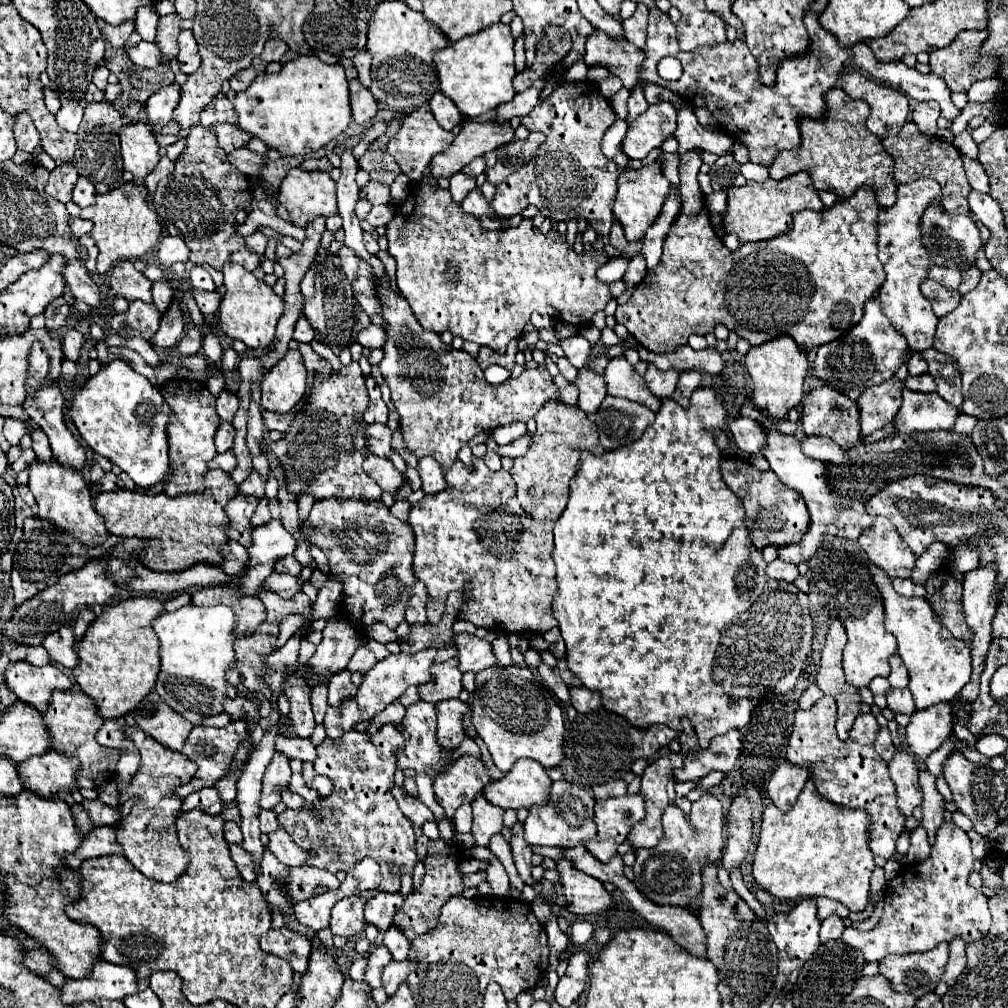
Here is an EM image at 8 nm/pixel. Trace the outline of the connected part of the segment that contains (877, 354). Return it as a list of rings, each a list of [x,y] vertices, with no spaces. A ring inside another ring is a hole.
[[[871,298],[865,304],[865,314],[855,328],[851,328],[839,340],[833,340],[817,348],[817,358],[813,362],[813,374],[825,380],[827,384],[831,384],[833,388],[839,388],[843,394],[851,396],[853,400],[857,400],[855,388],[869,388],[869,386],[881,384],[883,380],[891,378],[895,370],[903,364],[907,352],[909,352],[907,340],[889,322],[889,318],[883,316],[883,308],[879,300]]]

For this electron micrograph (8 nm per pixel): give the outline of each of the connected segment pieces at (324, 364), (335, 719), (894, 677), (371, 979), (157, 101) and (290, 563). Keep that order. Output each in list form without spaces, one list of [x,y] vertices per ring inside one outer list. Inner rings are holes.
[[[301,344],[299,346],[299,352],[303,354],[303,360],[305,360],[305,368],[309,372],[309,388],[311,388],[311,380],[313,380],[313,372],[319,372],[321,376],[329,376],[333,372],[331,364],[327,360],[323,360],[319,354],[315,354],[311,350],[309,344]]]
[[[345,698],[343,704],[339,704],[335,708],[329,706],[325,720],[323,720],[323,726],[327,728],[327,736],[337,740],[345,732],[355,730],[355,726],[359,722],[363,722],[363,718],[361,718],[361,710],[359,710],[355,698]]]
[[[895,654],[891,660],[891,674],[889,674],[889,682],[893,688],[907,688],[909,686],[909,676],[907,676],[907,668],[903,668],[903,660],[899,660],[899,656]]]
[[[381,944],[377,946],[371,954],[369,954],[369,966],[367,966],[367,972],[365,972],[365,980],[373,986],[373,988],[381,988],[383,986],[383,980],[381,980],[381,972],[383,968],[391,962],[391,952]]]
[[[179,84],[163,86],[155,94],[149,96],[149,100],[145,104],[147,104],[147,114],[149,114],[153,128],[161,128],[163,124],[167,124],[171,120],[173,110],[179,104],[179,98],[181,98]]]
[[[285,556],[283,560],[279,560],[279,564],[275,564],[275,570],[299,576],[301,574],[301,564],[295,560],[295,556]]]

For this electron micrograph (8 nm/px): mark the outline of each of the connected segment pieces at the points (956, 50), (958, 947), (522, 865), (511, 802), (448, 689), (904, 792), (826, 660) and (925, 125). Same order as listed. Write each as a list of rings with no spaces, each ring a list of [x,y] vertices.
[[[985,30],[959,32],[949,46],[929,54],[931,72],[941,76],[951,92],[967,92],[973,82],[997,76],[995,64],[991,60],[979,60],[977,54],[985,38]]]
[[[961,936],[957,940],[951,940],[949,950],[951,950],[951,954],[949,954],[949,962],[945,966],[945,974],[943,974],[941,982],[935,988],[935,992],[939,996],[943,996],[947,992],[947,988],[959,978],[959,974],[965,968],[965,940]]]
[[[517,822],[513,826],[513,840],[511,840],[511,848],[513,848],[513,858],[515,858],[515,866],[517,866],[517,872],[521,876],[521,880],[525,884],[537,884],[537,880],[531,876],[531,868],[533,868],[533,862],[531,862],[531,846],[523,840],[523,824]]]
[[[519,760],[503,780],[489,782],[483,788],[485,798],[503,810],[521,810],[547,804],[553,780],[535,760]]]
[[[449,658],[447,662],[433,664],[431,674],[433,674],[433,680],[419,686],[419,694],[425,702],[437,704],[447,698],[457,698],[459,692],[463,690],[457,658]]]
[[[903,746],[897,748],[889,762],[889,774],[897,786],[897,806],[903,816],[909,816],[915,806],[921,804],[923,792],[919,788],[919,764],[911,752]]]
[[[835,618],[827,634],[825,648],[821,652],[821,668],[817,672],[817,682],[815,682],[825,694],[831,694],[837,702],[837,732],[841,740],[847,740],[853,720],[859,714],[859,706],[861,706],[859,688],[851,686],[845,680],[845,672],[841,666],[845,642],[847,642],[847,632],[843,628],[843,622]]]
[[[917,102],[913,108],[913,122],[919,126],[923,134],[935,136],[937,134],[937,118],[939,118],[939,104],[935,102]]]

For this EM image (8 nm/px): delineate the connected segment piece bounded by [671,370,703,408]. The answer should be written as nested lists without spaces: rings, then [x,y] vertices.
[[[687,370],[687,372],[681,372],[679,376],[679,382],[677,382],[677,390],[671,398],[675,398],[683,408],[689,404],[689,398],[691,394],[701,386],[701,372],[699,370]]]

